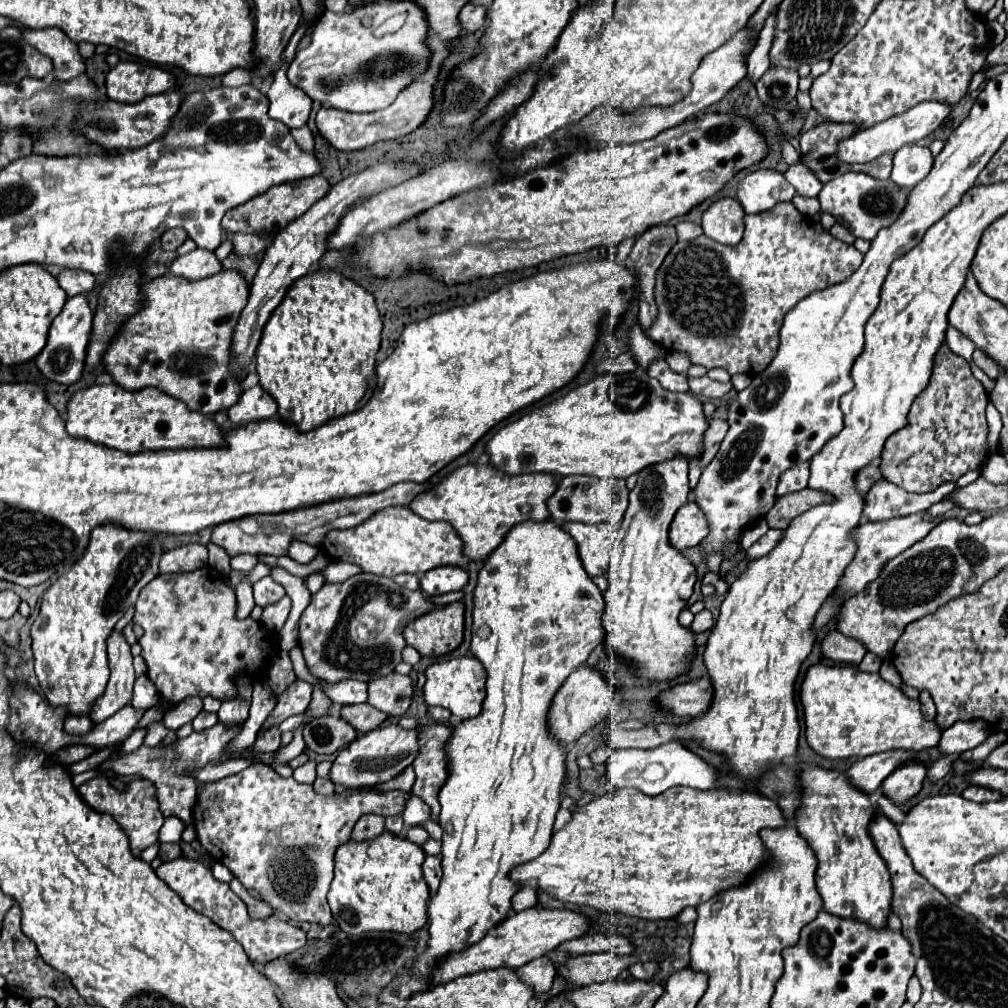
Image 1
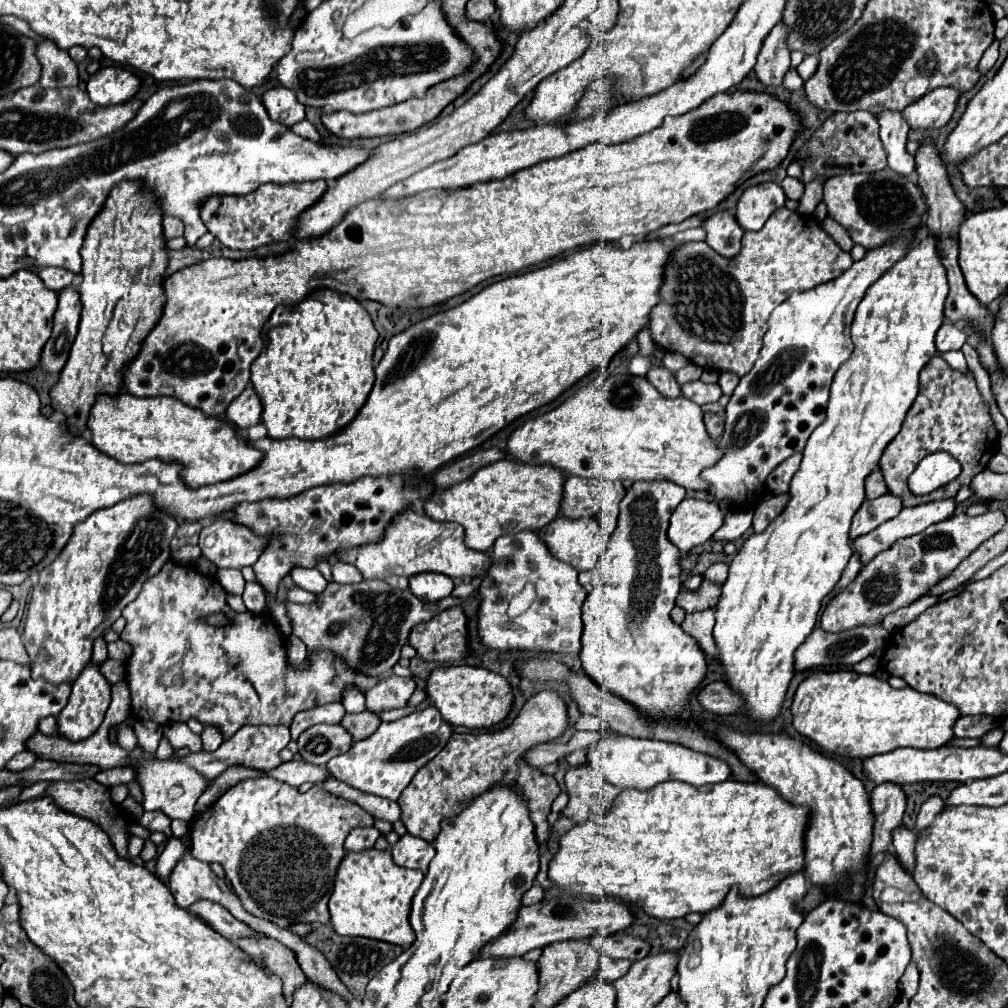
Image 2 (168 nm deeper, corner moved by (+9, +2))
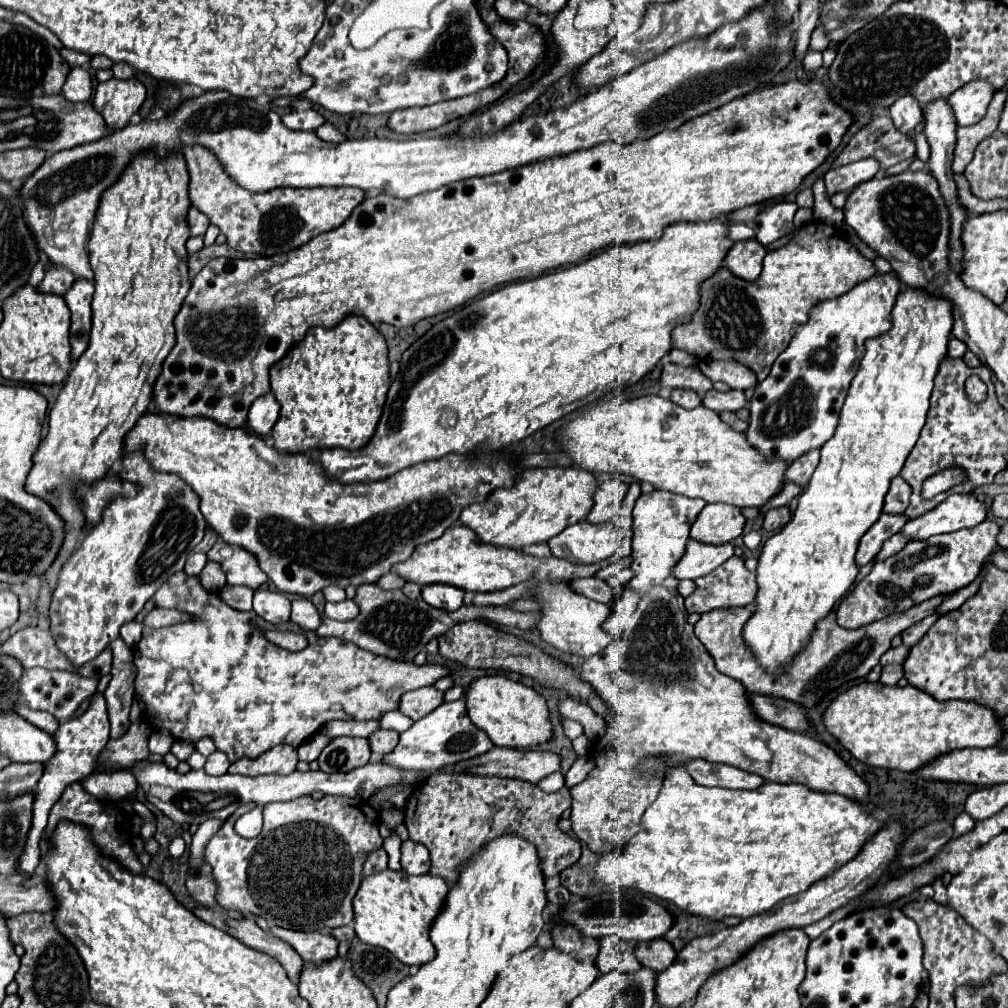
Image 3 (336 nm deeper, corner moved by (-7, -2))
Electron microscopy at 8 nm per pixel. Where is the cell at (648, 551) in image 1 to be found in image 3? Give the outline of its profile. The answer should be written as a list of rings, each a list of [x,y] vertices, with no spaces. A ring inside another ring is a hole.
[[[652,491],[640,495],[634,505],[634,535],[632,535],[632,563],[630,569],[634,577],[624,585],[622,593],[618,595],[610,617],[604,621],[602,629],[612,637],[612,643],[586,659],[580,667],[580,677],[590,683],[596,693],[612,705],[616,717],[608,721],[608,733],[590,745],[592,759],[596,761],[594,771],[578,785],[570,789],[572,793],[572,829],[574,833],[588,843],[594,853],[606,853],[608,849],[618,849],[630,837],[638,833],[640,817],[644,815],[646,807],[658,797],[662,787],[660,775],[638,775],[636,765],[646,755],[666,755],[668,761],[688,761],[688,759],[708,759],[718,763],[730,763],[744,771],[752,771],[766,781],[786,783],[796,781],[806,785],[812,791],[820,793],[838,793],[844,795],[860,805],[870,803],[870,789],[868,783],[856,775],[846,761],[834,753],[828,745],[806,737],[798,731],[786,731],[776,725],[768,725],[760,721],[746,699],[746,691],[740,681],[720,673],[714,665],[712,655],[694,635],[692,625],[688,623],[688,611],[684,609],[684,597],[678,593],[678,579],[674,577],[672,569],[682,559],[690,535],[690,527],[696,521],[698,513],[706,503],[700,499],[680,497],[674,493]]]

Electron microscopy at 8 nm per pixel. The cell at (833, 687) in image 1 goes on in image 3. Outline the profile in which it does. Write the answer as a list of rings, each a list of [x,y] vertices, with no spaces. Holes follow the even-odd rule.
[[[870,681],[838,693],[822,713],[826,731],[858,761],[874,767],[914,771],[940,753],[964,747],[992,747],[1002,739],[998,717],[978,703],[936,701],[926,691],[906,685],[890,687]]]

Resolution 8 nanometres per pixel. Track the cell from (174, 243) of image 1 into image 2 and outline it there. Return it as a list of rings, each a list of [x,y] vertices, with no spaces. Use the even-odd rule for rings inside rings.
[[[166,215],[164,217],[164,235],[166,239],[172,239],[172,237],[180,237],[184,233],[184,225],[178,217],[170,217]]]

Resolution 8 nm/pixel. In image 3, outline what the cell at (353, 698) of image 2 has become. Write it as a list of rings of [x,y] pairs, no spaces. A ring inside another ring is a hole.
[[[386,711],[386,713],[382,713],[382,717],[378,719],[378,723],[380,723],[382,729],[394,729],[394,731],[402,733],[402,731],[406,731],[414,721],[412,721],[410,717],[406,717],[406,715],[402,715],[400,711]]]

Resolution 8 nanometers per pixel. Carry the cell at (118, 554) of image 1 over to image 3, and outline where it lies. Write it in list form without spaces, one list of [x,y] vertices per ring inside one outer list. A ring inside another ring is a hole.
[[[140,451],[124,457],[124,469],[120,471],[120,477],[138,483],[138,495],[130,499],[116,499],[108,505],[108,509],[104,509],[102,521],[96,525],[96,529],[92,529],[92,533],[86,535],[82,545],[64,563],[58,575],[58,585],[52,591],[52,603],[48,613],[50,635],[56,641],[58,651],[62,651],[76,669],[96,659],[118,637],[120,627],[136,619],[136,615],[142,611],[144,603],[156,593],[156,589],[172,573],[184,569],[190,547],[194,551],[194,547],[202,541],[206,529],[206,519],[200,513],[200,501],[192,487],[180,481],[180,477],[176,475],[152,471]]]

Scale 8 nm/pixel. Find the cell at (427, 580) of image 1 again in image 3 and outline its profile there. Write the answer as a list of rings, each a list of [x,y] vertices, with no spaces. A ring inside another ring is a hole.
[[[432,583],[422,587],[422,599],[438,609],[458,609],[464,599],[464,591],[454,587],[454,585],[444,585],[444,583]]]

